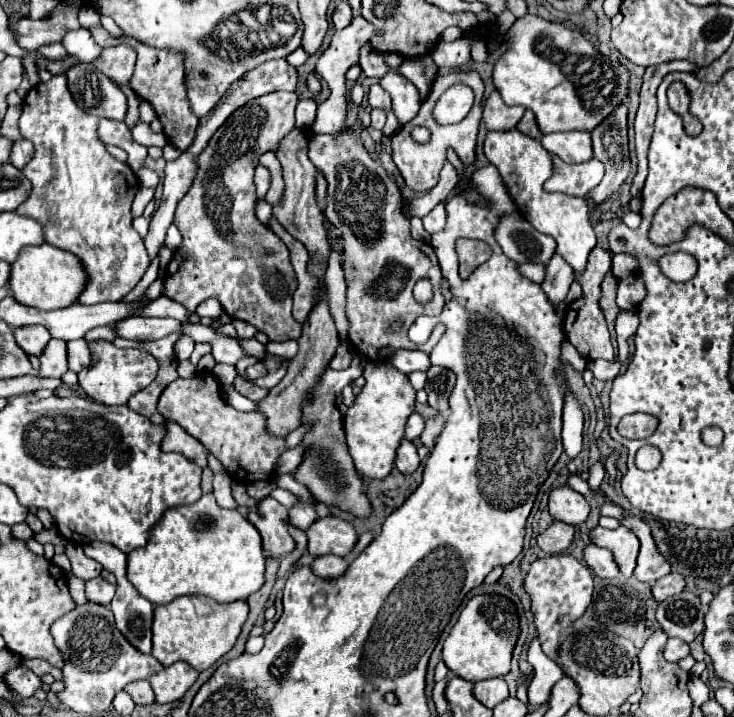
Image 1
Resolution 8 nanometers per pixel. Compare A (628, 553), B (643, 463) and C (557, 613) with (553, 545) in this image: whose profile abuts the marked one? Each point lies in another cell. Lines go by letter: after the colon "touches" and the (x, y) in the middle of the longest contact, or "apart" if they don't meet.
A: apart
B: apart
C: touches (555, 554)

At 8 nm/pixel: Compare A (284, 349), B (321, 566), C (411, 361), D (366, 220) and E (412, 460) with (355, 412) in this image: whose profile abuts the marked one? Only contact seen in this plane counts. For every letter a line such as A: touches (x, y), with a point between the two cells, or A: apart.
A: apart
B: apart
C: touches (397, 368)
D: touches (377, 363)
E: touches (396, 452)

